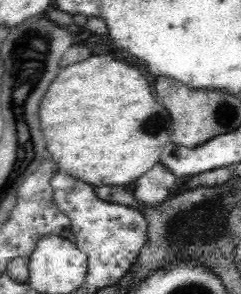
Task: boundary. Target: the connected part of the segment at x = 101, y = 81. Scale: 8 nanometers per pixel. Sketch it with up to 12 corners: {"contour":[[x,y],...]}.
{"contour":[[109,56],[41,100],[49,156],[93,186],[155,168],[173,118]]}

